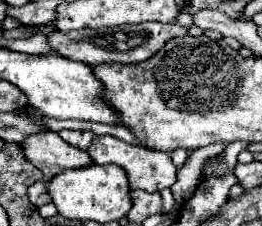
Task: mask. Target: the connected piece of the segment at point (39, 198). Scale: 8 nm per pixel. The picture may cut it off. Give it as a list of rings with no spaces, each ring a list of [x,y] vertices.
[[[37,181],[35,185],[31,185],[29,191],[27,191],[27,197],[35,207],[41,207],[41,205],[49,203],[51,199],[47,195],[47,181]]]

